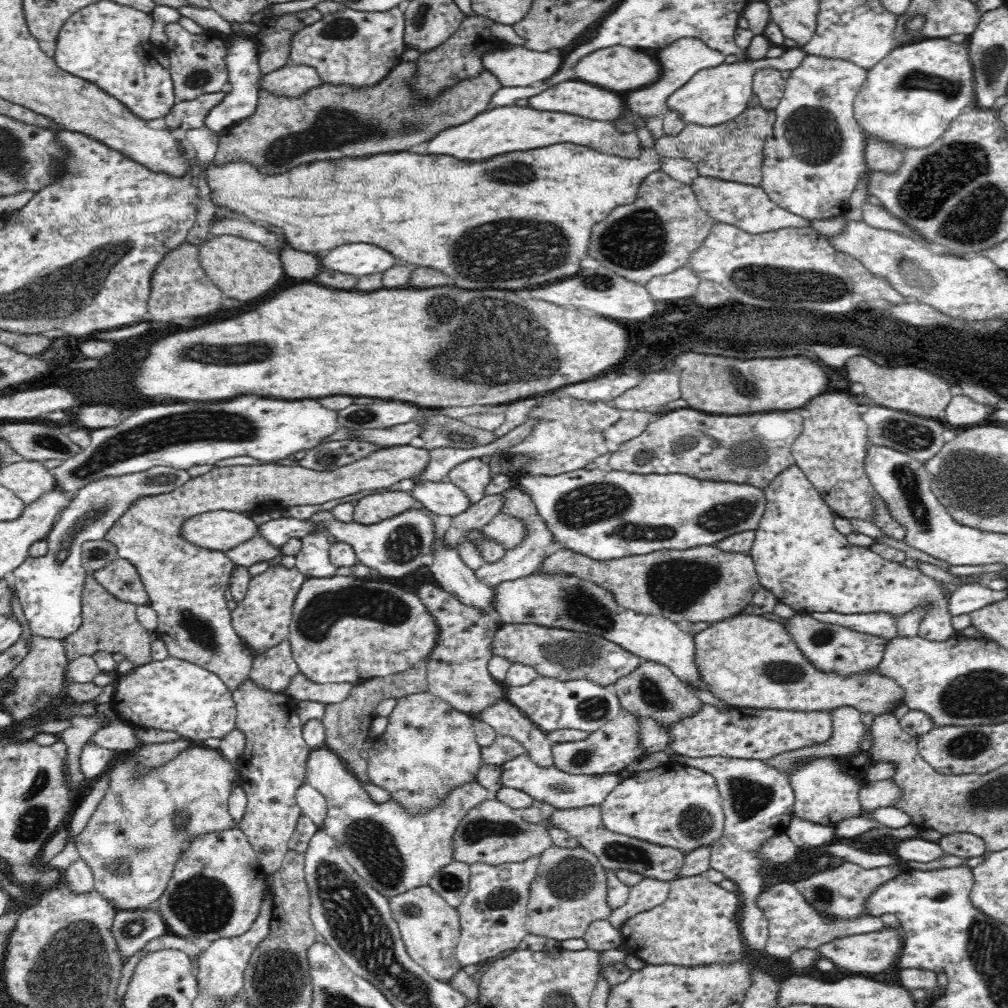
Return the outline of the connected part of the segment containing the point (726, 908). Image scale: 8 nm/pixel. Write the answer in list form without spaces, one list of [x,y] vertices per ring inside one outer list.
[[[696,875],[674,879],[669,881],[670,892],[668,898],[658,906],[640,912],[630,917],[621,928],[623,942],[636,957],[654,965],[680,965],[680,967],[704,967],[715,964],[715,962],[738,961],[745,947],[743,946],[743,935],[738,923],[738,908],[740,898],[734,892],[729,892],[714,884],[704,877]]]

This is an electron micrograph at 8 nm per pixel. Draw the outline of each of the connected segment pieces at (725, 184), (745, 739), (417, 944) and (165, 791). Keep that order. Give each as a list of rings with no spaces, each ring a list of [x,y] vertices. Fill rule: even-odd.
[[[698,175],[691,184],[700,206],[715,220],[737,226],[744,232],[758,235],[780,228],[802,228],[808,226],[808,220],[788,212],[770,200],[760,185],[740,184],[739,182],[723,181],[712,177]]]
[[[705,704],[699,713],[676,723],[670,730],[669,748],[692,758],[724,756],[732,759],[767,761],[783,752],[793,752],[818,742],[832,734],[831,715],[826,712],[753,709],[733,707],[721,712],[716,706]]]
[[[429,884],[413,888],[389,900],[392,916],[398,923],[408,955],[418,962],[432,978],[449,983],[463,970],[456,958],[456,947],[461,935],[457,909],[449,905]]]
[[[201,744],[192,746],[176,756],[176,760],[139,779],[132,779],[134,765],[127,756],[122,754],[122,759],[113,766],[106,795],[76,838],[81,858],[92,869],[95,890],[108,899],[117,911],[152,908],[164,894],[181,852],[192,839],[211,832],[238,829],[240,822],[234,820],[228,810],[228,799],[240,774],[240,766],[238,762],[226,760],[219,749]]]

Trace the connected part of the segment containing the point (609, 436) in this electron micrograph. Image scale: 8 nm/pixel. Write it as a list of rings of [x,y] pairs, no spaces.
[[[635,411],[630,419],[620,419],[612,427],[605,430],[605,439],[616,444],[625,443],[631,438],[640,436],[645,431],[648,423],[658,420],[663,414],[659,411]]]

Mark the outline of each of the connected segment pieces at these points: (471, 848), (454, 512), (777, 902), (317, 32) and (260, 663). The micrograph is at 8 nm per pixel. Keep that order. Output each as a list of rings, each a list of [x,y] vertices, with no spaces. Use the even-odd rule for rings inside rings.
[[[490,797],[468,811],[452,836],[452,860],[464,861],[467,865],[519,863],[540,856],[553,844],[550,832],[542,822],[526,822],[514,808]]]
[[[450,480],[424,481],[424,484],[418,484],[411,492],[414,499],[435,515],[456,518],[474,504],[470,497],[466,497],[466,493]]]
[[[782,881],[760,893],[757,898],[757,905],[769,920],[765,951],[772,958],[790,959],[792,954],[800,948],[818,948],[821,944],[830,942],[838,936],[847,937],[864,932],[874,932],[874,930],[880,930],[882,926],[887,926],[880,917],[872,915],[864,915],[855,919],[824,917],[806,902],[804,896],[793,884]]]
[[[346,7],[345,9],[340,10],[340,12],[336,12],[336,14],[326,14],[320,22],[316,22],[316,24],[312,24],[312,26],[304,28],[304,30],[300,30],[300,32],[292,38],[291,51],[289,52],[290,63],[300,63],[314,67],[314,69],[318,71],[322,83],[331,82],[332,84],[349,84],[350,86],[355,86],[356,88],[358,88],[358,86],[372,86],[372,84],[380,82],[386,74],[392,71],[392,68],[395,68],[398,64],[403,62],[401,57],[405,50],[405,44],[403,42],[404,36],[405,14],[403,14],[402,10],[399,10],[399,8],[392,8],[392,10],[388,10],[387,12],[363,12],[351,10]]]
[[[284,640],[264,654],[254,656],[249,678],[266,691],[284,693],[298,672],[291,644]]]

